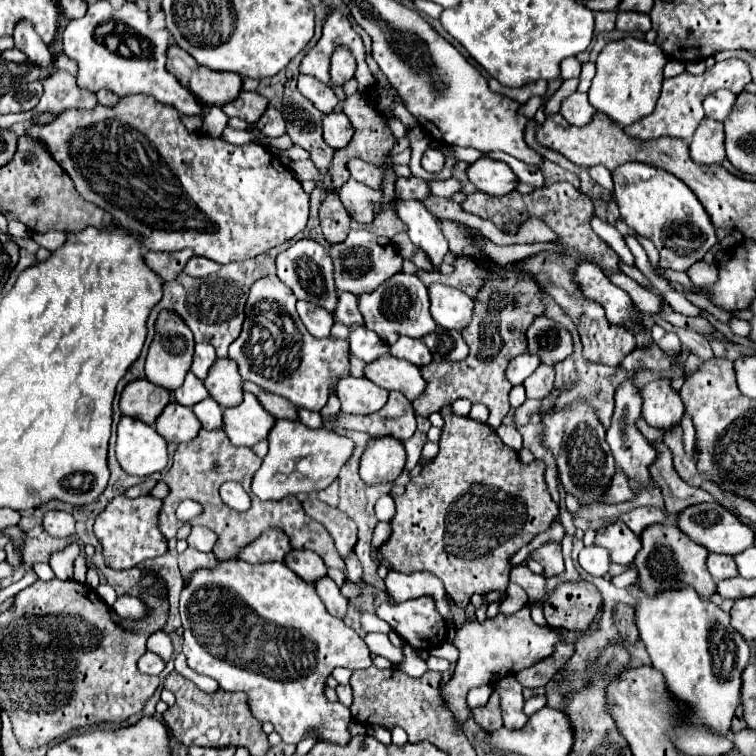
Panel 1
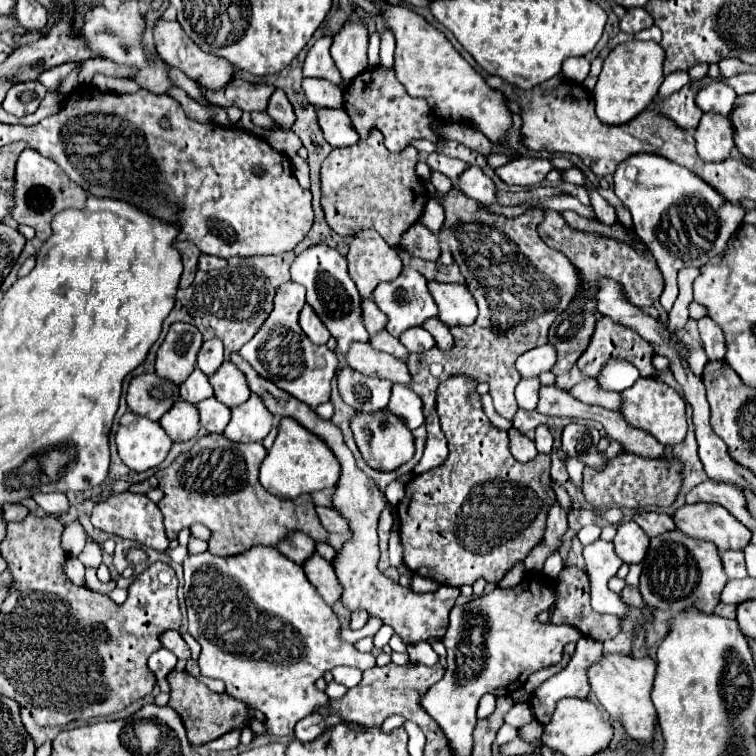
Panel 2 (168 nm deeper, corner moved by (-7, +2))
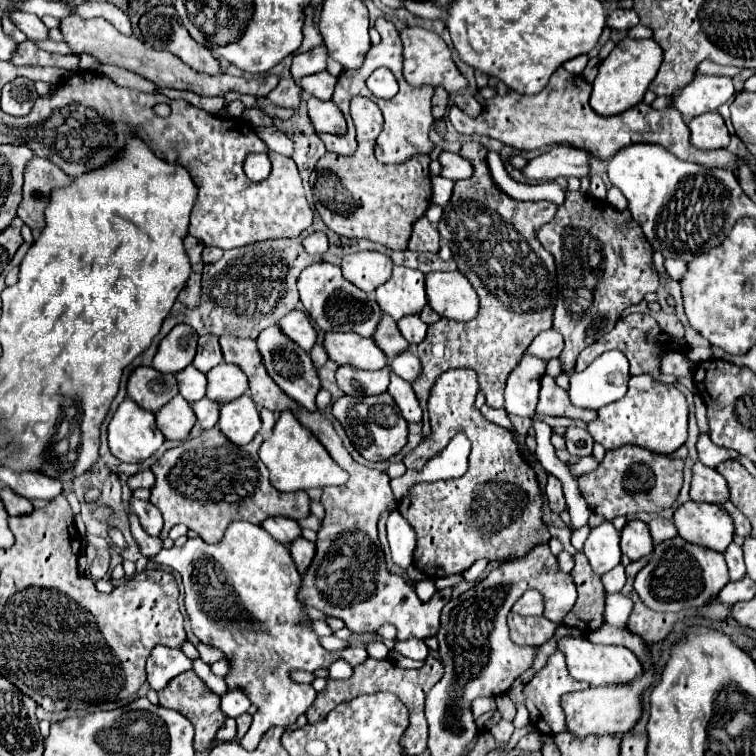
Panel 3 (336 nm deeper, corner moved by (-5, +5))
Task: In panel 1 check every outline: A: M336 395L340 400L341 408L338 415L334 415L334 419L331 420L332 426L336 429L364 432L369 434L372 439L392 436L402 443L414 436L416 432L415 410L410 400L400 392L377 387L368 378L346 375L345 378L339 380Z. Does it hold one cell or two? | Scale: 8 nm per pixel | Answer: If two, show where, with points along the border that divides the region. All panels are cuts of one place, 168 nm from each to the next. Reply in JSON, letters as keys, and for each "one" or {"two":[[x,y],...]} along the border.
{"A":{"two":[[390,391],[386,402],[377,411],[368,414],[341,411]]}}

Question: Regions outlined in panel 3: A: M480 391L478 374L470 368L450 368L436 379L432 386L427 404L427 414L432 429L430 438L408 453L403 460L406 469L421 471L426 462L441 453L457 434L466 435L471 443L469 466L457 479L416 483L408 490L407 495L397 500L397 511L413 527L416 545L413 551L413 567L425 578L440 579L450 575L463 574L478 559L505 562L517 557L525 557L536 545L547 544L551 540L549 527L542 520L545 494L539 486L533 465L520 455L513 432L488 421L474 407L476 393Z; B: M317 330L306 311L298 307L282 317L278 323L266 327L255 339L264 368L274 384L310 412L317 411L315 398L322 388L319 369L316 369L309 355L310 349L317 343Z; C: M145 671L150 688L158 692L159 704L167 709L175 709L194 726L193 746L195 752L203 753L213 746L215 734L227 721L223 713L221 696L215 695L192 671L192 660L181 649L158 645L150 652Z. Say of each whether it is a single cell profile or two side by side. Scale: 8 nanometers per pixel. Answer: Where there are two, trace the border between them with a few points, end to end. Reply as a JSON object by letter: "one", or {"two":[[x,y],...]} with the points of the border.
{"A":"one","B":{"two":[[278,323],[281,330],[289,338],[308,352]]},"C":{"two":[[191,670],[178,673],[158,692]]}}

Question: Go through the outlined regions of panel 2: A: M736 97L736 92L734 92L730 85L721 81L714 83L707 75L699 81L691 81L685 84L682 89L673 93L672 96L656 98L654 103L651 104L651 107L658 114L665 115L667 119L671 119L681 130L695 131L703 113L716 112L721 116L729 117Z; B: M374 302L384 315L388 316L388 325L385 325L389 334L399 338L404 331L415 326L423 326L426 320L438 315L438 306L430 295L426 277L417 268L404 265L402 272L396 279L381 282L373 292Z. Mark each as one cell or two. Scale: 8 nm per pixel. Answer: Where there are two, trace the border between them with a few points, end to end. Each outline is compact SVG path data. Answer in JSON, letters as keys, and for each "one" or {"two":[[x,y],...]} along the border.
{"A":{"two":[[713,82],[705,85],[694,96],[694,103],[702,113]]},"B":"one"}

